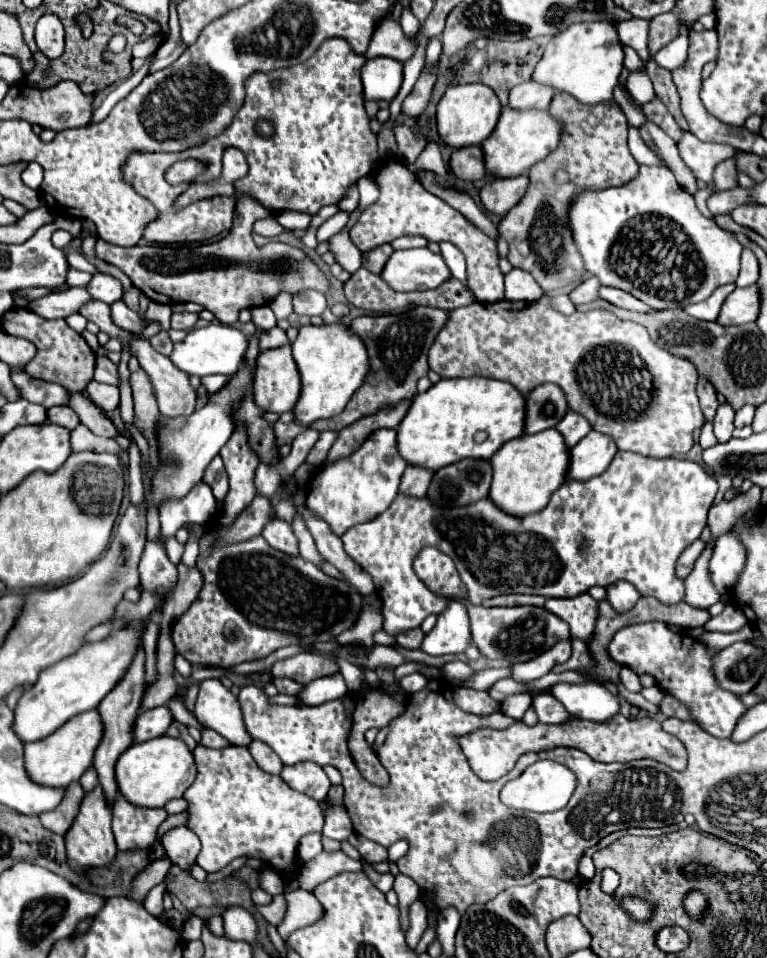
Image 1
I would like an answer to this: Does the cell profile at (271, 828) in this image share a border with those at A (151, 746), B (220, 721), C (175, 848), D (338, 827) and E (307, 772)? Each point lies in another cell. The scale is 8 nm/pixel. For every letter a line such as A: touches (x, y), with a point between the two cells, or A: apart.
A: touches (194, 773)
B: touches (239, 745)
C: touches (198, 837)
D: touches (323, 820)
E: touches (297, 790)

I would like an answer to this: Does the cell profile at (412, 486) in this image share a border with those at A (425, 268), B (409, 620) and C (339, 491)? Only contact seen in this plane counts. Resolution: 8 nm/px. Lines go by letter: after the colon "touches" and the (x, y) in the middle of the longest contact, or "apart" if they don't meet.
A: apart
B: touches (410, 496)
C: touches (400, 478)

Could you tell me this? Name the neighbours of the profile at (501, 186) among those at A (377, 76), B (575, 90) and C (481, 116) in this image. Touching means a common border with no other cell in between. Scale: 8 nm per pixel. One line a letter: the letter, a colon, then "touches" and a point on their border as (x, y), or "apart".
A: apart
B: apart
C: apart

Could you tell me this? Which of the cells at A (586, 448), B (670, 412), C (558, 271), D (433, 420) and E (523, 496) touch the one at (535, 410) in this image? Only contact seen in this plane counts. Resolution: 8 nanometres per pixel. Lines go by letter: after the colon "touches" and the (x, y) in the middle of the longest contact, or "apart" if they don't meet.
A: apart
B: touches (557, 386)
C: apart
D: touches (524, 414)
E: touches (539, 431)

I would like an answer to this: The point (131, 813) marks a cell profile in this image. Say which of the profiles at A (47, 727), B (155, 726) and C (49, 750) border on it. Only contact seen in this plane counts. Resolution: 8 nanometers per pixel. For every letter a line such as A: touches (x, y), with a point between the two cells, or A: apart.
A: apart
B: apart
C: apart

